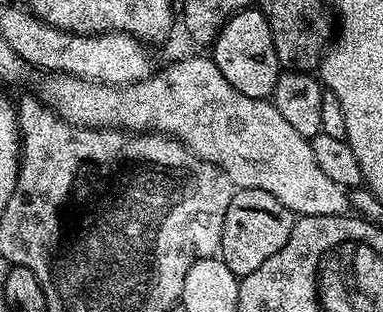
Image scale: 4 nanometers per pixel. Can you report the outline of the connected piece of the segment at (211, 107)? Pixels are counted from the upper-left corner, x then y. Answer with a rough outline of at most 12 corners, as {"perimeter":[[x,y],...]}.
{"perimeter":[[213,57],[130,85],[47,73],[67,122],[168,134],[295,216],[351,209]]}

